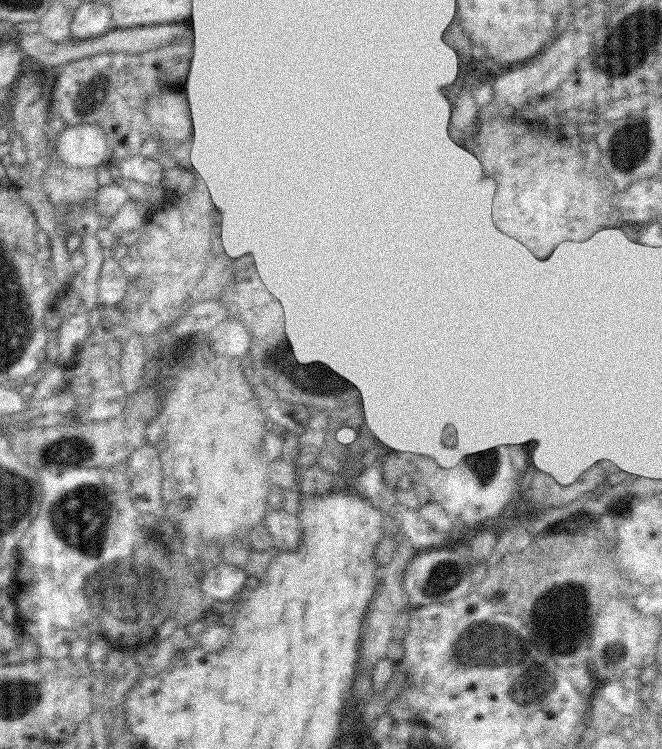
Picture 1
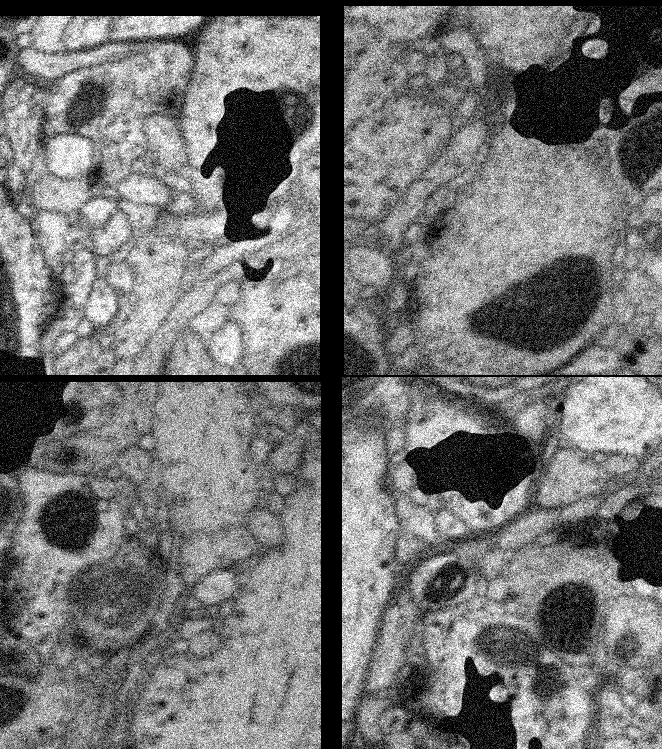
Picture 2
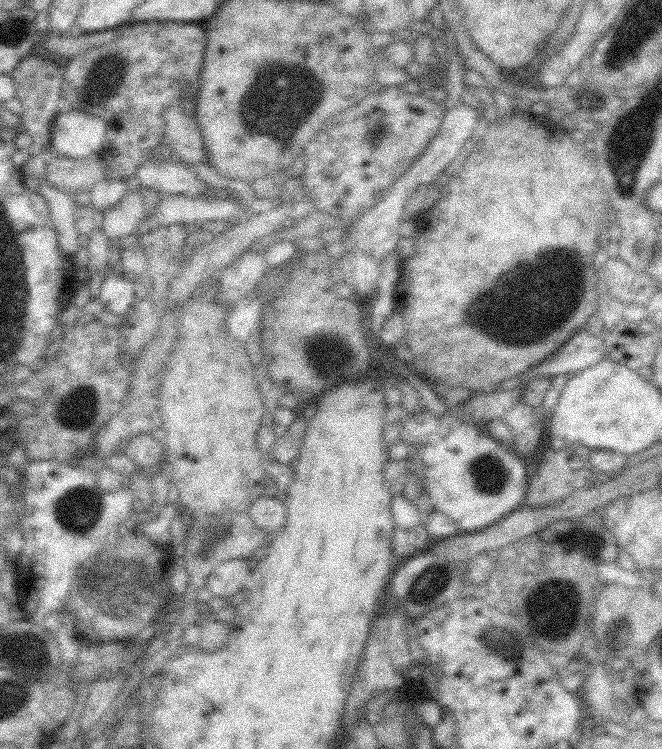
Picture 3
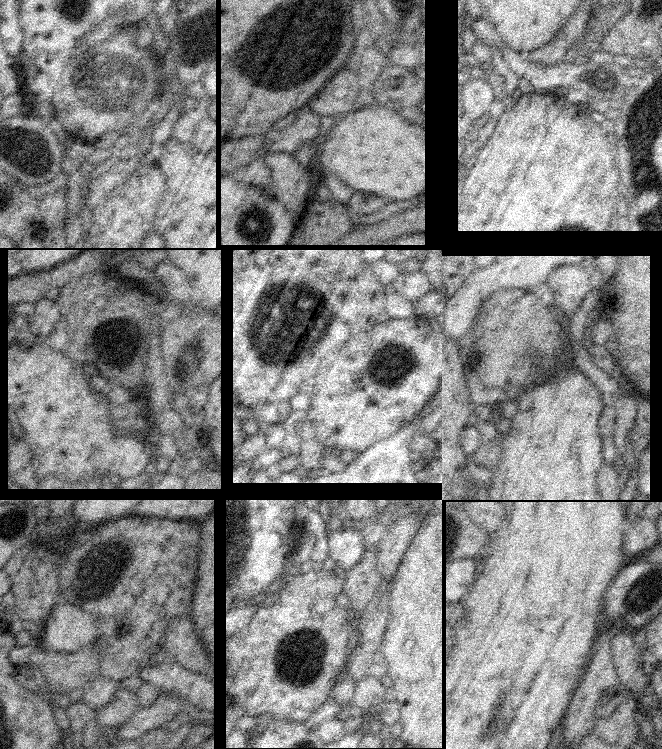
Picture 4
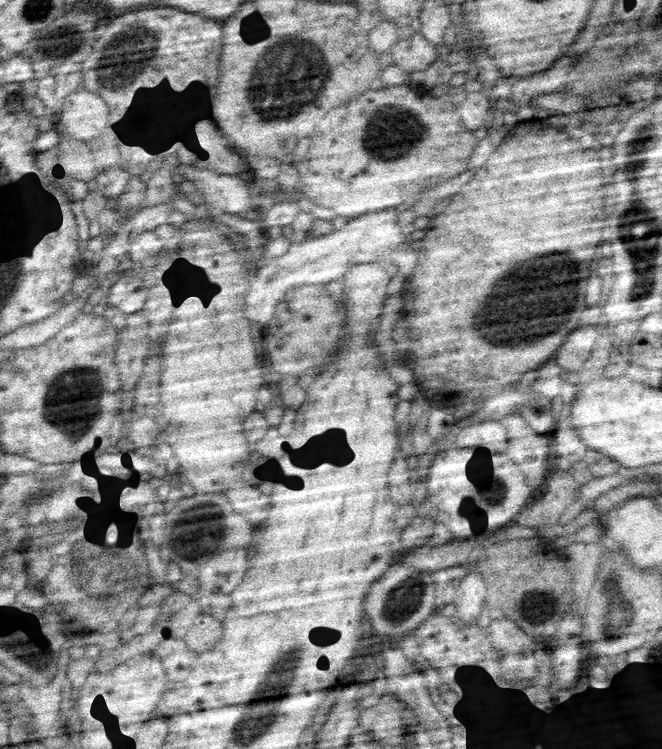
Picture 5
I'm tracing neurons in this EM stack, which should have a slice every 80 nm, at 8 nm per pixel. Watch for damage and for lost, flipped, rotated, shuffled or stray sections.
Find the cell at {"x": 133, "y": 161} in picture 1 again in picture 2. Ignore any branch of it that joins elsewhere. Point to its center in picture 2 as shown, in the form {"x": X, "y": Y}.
{"x": 143, "y": 190}

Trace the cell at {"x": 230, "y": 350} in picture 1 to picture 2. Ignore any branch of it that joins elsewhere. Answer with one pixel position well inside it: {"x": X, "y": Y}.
{"x": 226, "y": 348}

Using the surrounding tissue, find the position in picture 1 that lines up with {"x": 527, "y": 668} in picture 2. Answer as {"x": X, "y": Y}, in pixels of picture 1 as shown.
{"x": 516, "y": 666}

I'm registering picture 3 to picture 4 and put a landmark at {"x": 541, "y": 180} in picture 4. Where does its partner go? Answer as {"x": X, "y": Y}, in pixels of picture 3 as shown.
{"x": 525, "y": 199}

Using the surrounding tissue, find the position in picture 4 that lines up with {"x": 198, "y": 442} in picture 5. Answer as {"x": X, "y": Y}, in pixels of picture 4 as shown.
{"x": 426, "y": 695}

